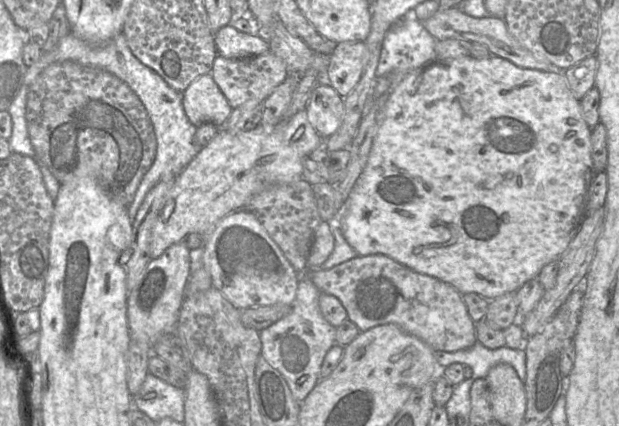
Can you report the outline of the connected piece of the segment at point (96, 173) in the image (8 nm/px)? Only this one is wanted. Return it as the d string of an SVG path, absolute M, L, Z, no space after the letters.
M73 61L56 62L48 66L35 78L29 89L26 103L26 121L29 138L39 161L49 169L59 184L85 176L95 177L100 181L110 198L126 207L133 201L142 178L155 160L157 140L146 108L125 82L103 69L84 66Z

